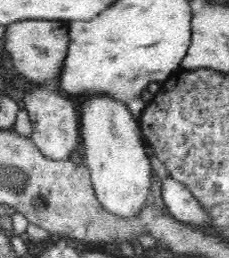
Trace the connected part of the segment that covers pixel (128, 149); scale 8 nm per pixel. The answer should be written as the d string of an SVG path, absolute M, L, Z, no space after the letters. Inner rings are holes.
M89 94L81 109L83 164L90 172L96 198L105 211L117 217L137 217L150 197L153 175L138 120L123 102L112 99L110 95Z

